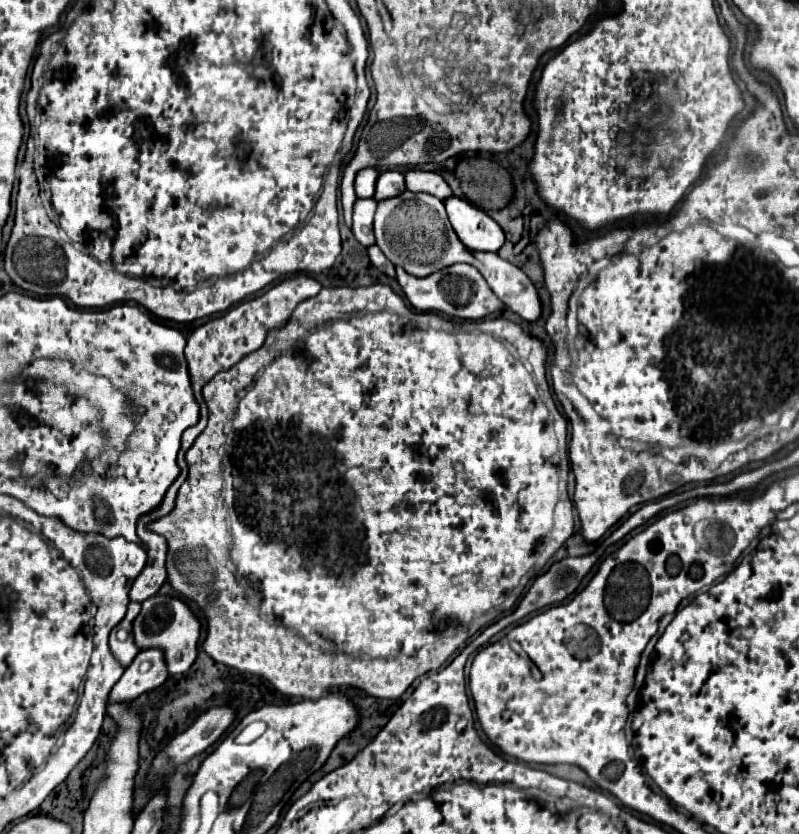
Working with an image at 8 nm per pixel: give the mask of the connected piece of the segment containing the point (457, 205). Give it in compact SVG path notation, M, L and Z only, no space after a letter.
M449 196L443 200L443 204L447 208L451 226L469 250L497 252L503 246L505 234L485 210L479 210L477 206L457 196Z

